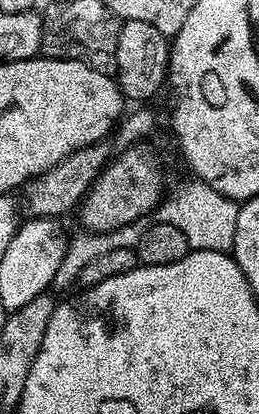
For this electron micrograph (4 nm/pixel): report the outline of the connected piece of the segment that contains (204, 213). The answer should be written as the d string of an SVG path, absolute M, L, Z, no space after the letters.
M192 178L191 183L179 183L173 191L168 190L157 208L158 222L177 225L185 233L185 241L192 251L231 251L233 237L237 237L237 213L240 204L234 199L217 193L209 184Z

